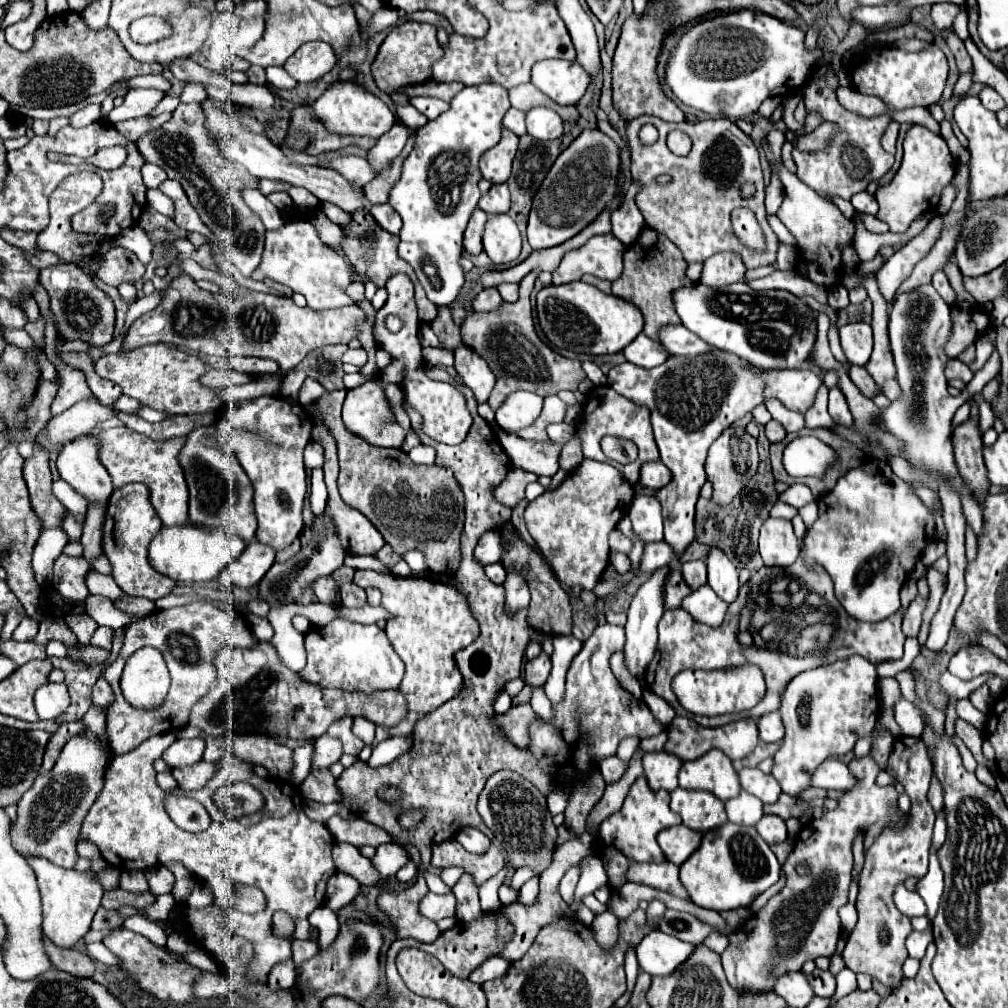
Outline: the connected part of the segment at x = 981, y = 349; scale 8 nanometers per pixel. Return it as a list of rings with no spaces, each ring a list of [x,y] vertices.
[[[988,335],[980,337],[980,339],[976,341],[976,361],[970,365],[970,369],[972,369],[972,371],[982,369],[982,365],[988,361],[988,357],[992,355],[992,351],[994,351],[994,345],[992,345],[990,337],[988,337]]]

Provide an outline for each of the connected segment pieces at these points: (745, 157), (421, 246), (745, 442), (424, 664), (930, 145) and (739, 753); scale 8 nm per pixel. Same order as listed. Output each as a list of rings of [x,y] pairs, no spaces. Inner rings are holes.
[[[640,115],[626,123],[626,135],[632,147],[632,179],[642,181],[644,185],[642,191],[636,195],[636,205],[652,229],[666,235],[674,245],[678,245],[678,249],[682,251],[688,263],[696,263],[696,261],[704,263],[710,255],[720,251],[738,253],[748,269],[776,263],[778,237],[774,235],[774,231],[766,221],[764,179],[758,161],[758,149],[752,143],[752,139],[736,127],[734,121],[726,117],[718,117],[696,123],[688,123],[688,121],[668,123],[658,117]],[[644,123],[656,125],[660,133],[658,141],[650,147],[642,145],[638,139],[638,131]],[[672,129],[680,129],[690,135],[692,151],[686,157],[678,157],[666,147],[666,135]],[[656,175],[670,175],[670,183],[666,185],[656,183]],[[744,181],[752,181],[756,185],[756,195],[752,199],[740,197],[740,185]],[[734,207],[748,207],[754,211],[766,237],[766,249],[762,253],[750,251],[732,233],[730,213]]]
[[[498,83],[464,87],[452,99],[450,111],[416,129],[414,149],[404,161],[400,181],[390,191],[388,203],[400,213],[403,223],[399,233],[398,255],[414,267],[428,299],[436,307],[452,305],[464,285],[464,271],[460,269],[458,259],[462,255],[462,233],[480,199],[478,181],[482,179],[482,173],[478,169],[478,161],[484,151],[500,141],[502,117],[508,109],[508,91]],[[436,159],[438,175],[430,175]],[[430,177],[434,177],[436,181],[432,181]],[[432,185],[444,185],[442,205],[436,203]],[[424,263],[432,263],[438,269],[442,283],[438,289],[432,287],[430,279],[424,275]]]
[[[728,427],[718,441],[712,443],[706,459],[706,475],[712,483],[712,501],[720,507],[726,507],[732,503],[732,499],[746,487],[746,483],[754,477],[758,469],[758,451],[756,451],[756,439],[746,433],[746,429],[740,427]]]
[[[360,569],[356,571],[354,581],[360,587],[378,587],[382,591],[382,607],[394,615],[384,631],[406,665],[400,691],[408,701],[408,709],[426,715],[456,697],[462,689],[462,675],[454,663],[454,655],[468,647],[480,631],[478,621],[468,611],[466,599],[456,589],[430,577],[392,577]]]
[[[922,125],[910,127],[904,139],[904,159],[898,173],[894,175],[890,185],[880,187],[875,193],[879,205],[876,219],[888,223],[892,233],[904,233],[916,219],[916,215],[928,209],[936,209],[942,189],[950,183],[954,175],[956,175],[956,163],[948,151],[946,141]]]
[[[674,717],[668,727],[668,741],[664,745],[664,751],[678,755],[682,761],[698,759],[700,755],[704,755],[710,749],[720,749],[730,759],[744,759],[746,755],[750,755],[754,751],[756,743],[758,743],[758,727],[756,727],[754,719],[740,719],[740,721],[732,721],[728,725],[722,725],[722,727],[702,727],[688,717]]]

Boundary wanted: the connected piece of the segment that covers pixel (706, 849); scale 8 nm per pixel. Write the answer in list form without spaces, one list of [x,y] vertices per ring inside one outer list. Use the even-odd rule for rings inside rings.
[[[724,823],[704,833],[704,839],[680,867],[680,881],[698,907],[714,911],[730,911],[748,907],[752,901],[780,879],[780,865],[768,843],[754,827]]]

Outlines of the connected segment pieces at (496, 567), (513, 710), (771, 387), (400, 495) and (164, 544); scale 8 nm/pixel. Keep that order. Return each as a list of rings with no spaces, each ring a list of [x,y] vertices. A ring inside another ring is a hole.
[[[492,563],[492,565],[486,565],[484,569],[486,569],[486,575],[488,575],[490,581],[494,581],[494,583],[504,583],[504,579],[506,579],[506,569],[504,569],[502,563]]]
[[[530,703],[510,707],[508,713],[496,715],[496,723],[502,727],[506,737],[516,745],[516,747],[526,747],[528,743],[528,731],[526,727],[530,725],[530,719],[534,719],[534,711]]]
[[[786,369],[786,371],[772,371],[766,373],[766,399],[776,397],[788,409],[806,413],[814,399],[816,391],[822,385],[820,377],[810,369]]]
[[[340,389],[324,393],[316,403],[304,405],[310,415],[320,413],[324,417],[324,423],[330,427],[338,443],[338,489],[342,499],[364,513],[396,553],[418,549],[424,553],[432,573],[454,575],[462,559],[460,533],[464,527],[464,495],[452,469],[440,465],[416,465],[402,449],[376,447],[356,437],[346,429],[340,417],[344,397],[346,389]]]
[[[186,523],[176,527],[162,527],[162,531],[148,547],[148,561],[158,573],[174,579],[176,583],[202,583],[216,579],[220,571],[226,569],[226,565],[244,551],[244,547],[246,545],[242,539],[226,535],[226,531]]]

